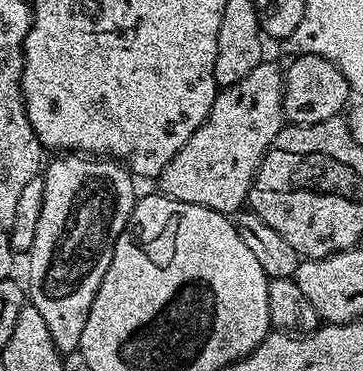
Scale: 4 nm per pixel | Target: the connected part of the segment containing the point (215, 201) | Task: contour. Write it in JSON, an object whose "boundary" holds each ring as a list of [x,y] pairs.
{"boundary":[[[265,60],[250,76],[217,93],[206,120],[160,174],[159,193],[186,204],[205,206],[225,216],[235,215],[241,209],[239,206],[247,203],[256,169],[285,122],[284,76],[281,67]]]}

